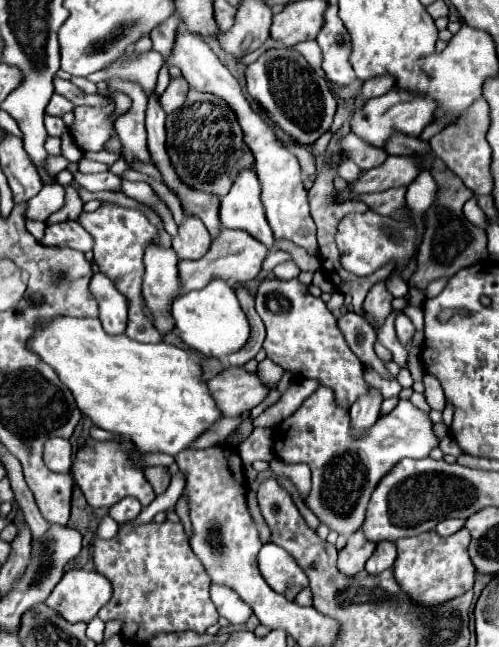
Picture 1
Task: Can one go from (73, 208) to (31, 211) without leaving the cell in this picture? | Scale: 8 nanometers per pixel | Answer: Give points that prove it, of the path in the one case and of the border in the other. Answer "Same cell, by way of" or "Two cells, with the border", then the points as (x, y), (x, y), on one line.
Two cells, with the border (45, 222), (52, 214), (59, 212), (65, 206), (65, 203), (67, 203), (67, 197), (65, 197), (65, 187)

